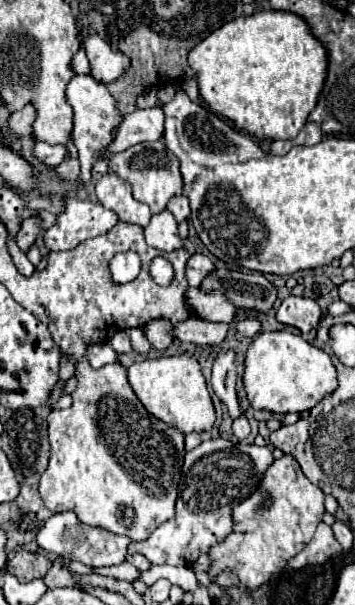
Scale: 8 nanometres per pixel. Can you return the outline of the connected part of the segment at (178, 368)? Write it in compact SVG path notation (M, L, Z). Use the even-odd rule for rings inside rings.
M192 355L136 361L128 369L128 381L140 403L146 407L146 411L156 419L164 421L168 427L178 429L182 435L188 435L192 431L212 431L216 421L212 397L202 377L200 365Z

